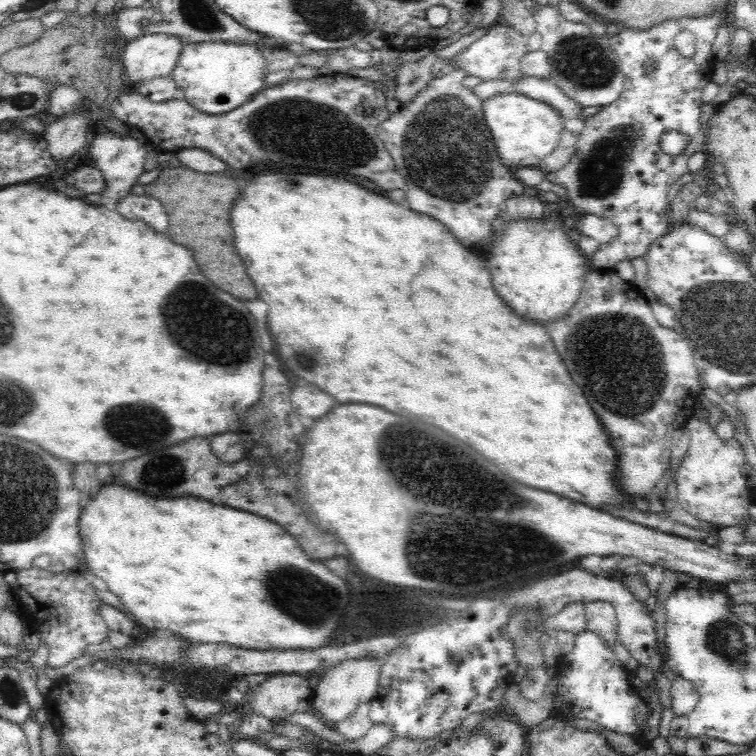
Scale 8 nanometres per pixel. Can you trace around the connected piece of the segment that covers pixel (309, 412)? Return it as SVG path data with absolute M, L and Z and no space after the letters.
M315 384L297 386L291 390L291 409L300 416L317 419L334 406L334 398L318 390Z

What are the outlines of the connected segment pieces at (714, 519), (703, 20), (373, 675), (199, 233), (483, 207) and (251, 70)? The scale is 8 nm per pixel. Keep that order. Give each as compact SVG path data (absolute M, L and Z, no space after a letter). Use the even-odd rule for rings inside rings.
M694 416L690 417L686 422L683 430L689 433L690 445L688 452L683 457L677 472L676 484L678 484L678 500L681 507L702 522L721 526L736 526L745 518L745 514L752 503L752 490L747 487L745 478L741 474L741 468L745 465L745 451L734 438L730 443L724 443L715 435L715 432L710 429L708 422L700 422Z
M710 11L699 17L681 16L677 19L662 21L647 29L621 28L618 33L608 37L610 45L620 59L620 70L623 74L622 94L612 104L585 120L581 130L577 152L572 160L556 170L545 173L545 178L566 190L566 198L586 214L598 214L608 219L616 228L616 236L609 243L598 245L588 256L591 269L612 269L622 260L636 260L648 252L648 248L660 236L668 232L671 219L666 213L668 190L682 176L689 175L687 169L690 155L701 152L705 148L706 128L702 125L701 94L704 86L711 81L713 62L710 50L717 36L718 27L724 22L724 14ZM682 30L688 30L695 36L695 53L691 57L683 57L674 49L674 38ZM678 130L690 136L690 146L680 156L668 156L661 152L658 141L662 132Z
M354 657L344 659L333 664L330 668L321 672L315 679L312 707L314 713L328 726L334 726L338 721L344 720L348 714L361 702L373 700L378 692L380 674L384 663L384 657Z
M184 165L159 167L158 175L146 186L146 190L162 203L172 241L191 251L195 265L220 290L232 294L234 298L256 298L254 284L245 273L245 266L235 247L232 248L233 236L228 222L230 202L238 196L234 179L224 176L222 172L197 173Z
M457 69L443 77L434 77L414 98L415 102L392 113L375 131L409 184L408 192L404 194L406 204L410 204L412 210L440 221L448 230L452 230L458 242L471 245L486 237L494 237L504 202L529 190L515 179L512 169L504 166L496 154L495 144L483 119L483 102L472 93L472 89L461 87L464 77L463 70Z
M179 37L181 49L169 74L180 90L181 97L191 106L208 114L222 114L242 106L260 88L264 88L267 60L258 43L202 41L191 43Z

